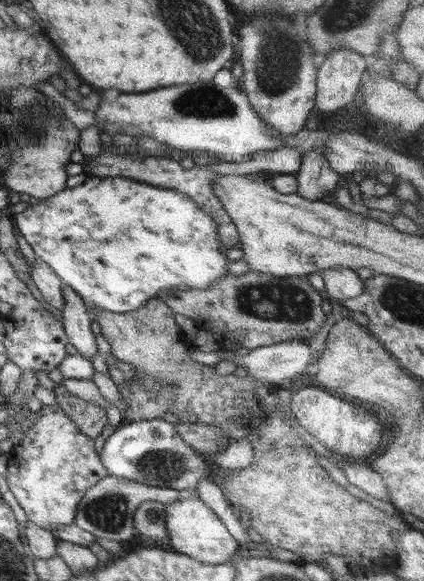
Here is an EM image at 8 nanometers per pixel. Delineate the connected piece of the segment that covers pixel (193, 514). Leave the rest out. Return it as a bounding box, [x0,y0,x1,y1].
[165,490,239,565]

